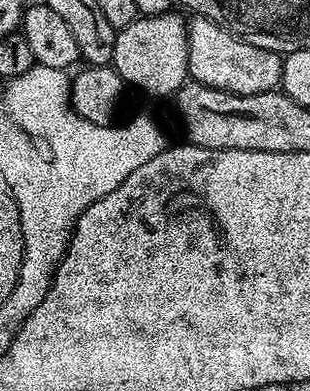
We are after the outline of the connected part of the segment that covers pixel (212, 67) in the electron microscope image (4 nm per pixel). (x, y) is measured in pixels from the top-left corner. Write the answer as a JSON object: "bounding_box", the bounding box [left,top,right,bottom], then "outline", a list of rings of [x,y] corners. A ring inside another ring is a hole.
{"bounding_box":[187,17,283,95],"outline":[[[195,17],[192,20],[187,23],[187,74],[194,82],[234,95],[256,95],[280,86],[283,78],[280,52],[249,45],[208,19]]]}

